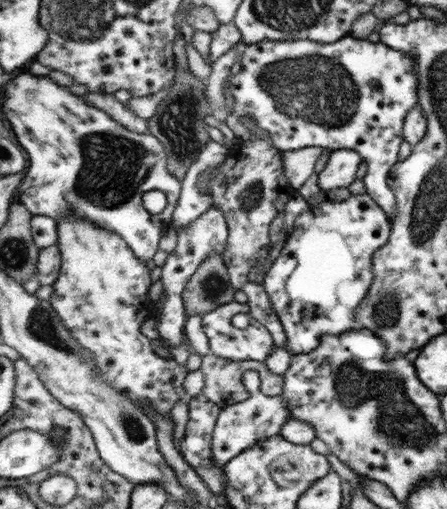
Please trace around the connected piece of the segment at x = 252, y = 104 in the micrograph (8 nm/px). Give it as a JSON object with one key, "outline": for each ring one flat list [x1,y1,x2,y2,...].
{"outline":[[347,34,339,41,327,44,309,39,261,41,245,45,240,57,240,69,228,80,226,88,233,98,232,111,224,117,225,126,233,132,236,140,250,137,250,132,242,125,243,119,247,118,268,134,268,139,280,152,311,146,357,152,367,163,367,173,362,179,365,193,392,219,395,216,395,197,387,184,387,172,391,172,393,164,397,163,397,148,404,139,403,124,418,99,418,92,415,92,417,76,413,72,415,64,407,53]]}

